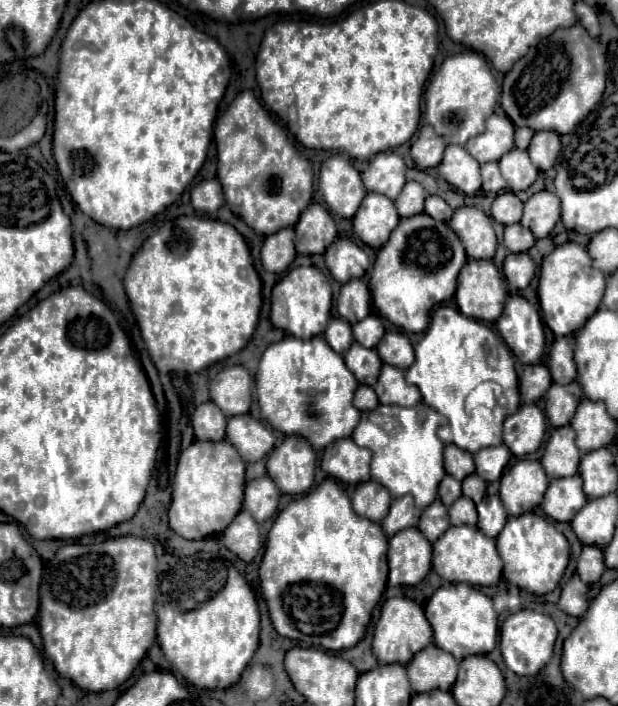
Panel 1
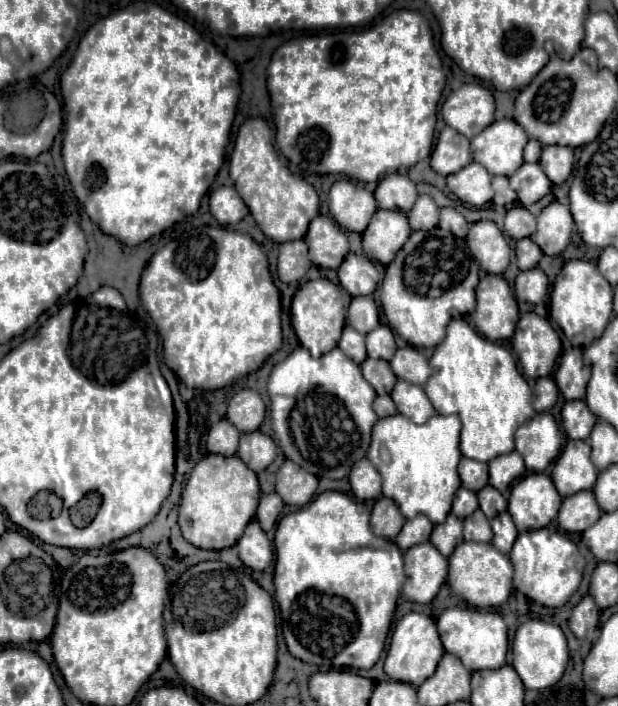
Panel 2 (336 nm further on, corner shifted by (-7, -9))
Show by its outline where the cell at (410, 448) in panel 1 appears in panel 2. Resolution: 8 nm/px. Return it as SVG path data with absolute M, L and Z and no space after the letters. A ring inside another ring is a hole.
M396 414L380 418L372 428L372 444L366 458L382 474L382 494L392 498L406 518L426 514L430 522L446 520L452 508L452 498L460 488L458 462L460 462L460 430L458 416L436 414L424 424L414 424L406 416Z

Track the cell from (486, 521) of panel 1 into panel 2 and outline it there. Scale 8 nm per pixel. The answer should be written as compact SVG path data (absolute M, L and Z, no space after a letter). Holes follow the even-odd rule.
M508 512L498 514L498 516L492 520L492 530L494 530L494 540L492 540L492 544L494 544L498 550L502 550L502 554L508 554L508 552L512 550L512 544L514 544L514 540L516 540L516 536L518 536L516 526L514 526L510 514L508 514Z

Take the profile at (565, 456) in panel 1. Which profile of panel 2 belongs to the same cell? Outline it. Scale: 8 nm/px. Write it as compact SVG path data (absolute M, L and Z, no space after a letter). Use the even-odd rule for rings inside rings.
M568 440L552 470L558 494L566 498L578 490L592 490L596 476L598 470L590 460L590 444L586 440Z

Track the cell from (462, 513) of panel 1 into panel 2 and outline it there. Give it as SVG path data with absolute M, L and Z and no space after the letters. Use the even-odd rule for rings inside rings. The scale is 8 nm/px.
M476 510L470 518L464 520L464 540L468 542L492 542L494 532L490 530L488 518L482 510Z

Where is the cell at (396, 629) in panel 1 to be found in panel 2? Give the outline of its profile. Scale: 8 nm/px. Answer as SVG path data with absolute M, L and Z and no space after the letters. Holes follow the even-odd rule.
M410 612L394 626L390 648L384 662L384 672L390 676L390 680L410 682L412 686L420 686L426 678L430 678L430 674L434 674L442 654L444 654L444 646L440 642L434 620L420 612Z

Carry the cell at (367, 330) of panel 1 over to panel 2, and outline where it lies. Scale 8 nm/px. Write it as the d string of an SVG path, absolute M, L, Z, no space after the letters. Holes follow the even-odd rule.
M378 326L376 330L372 330L366 336L366 348L368 348L370 358L390 360L394 356L394 352L396 352L394 332L388 326Z

